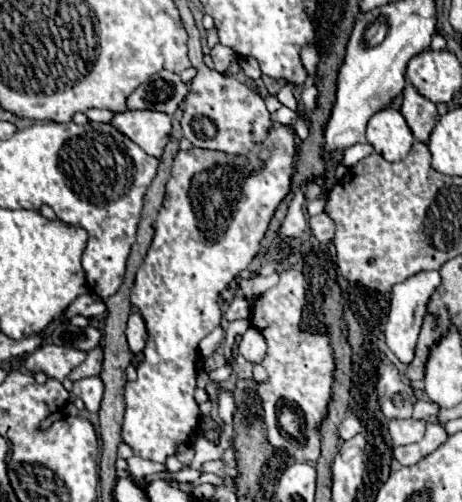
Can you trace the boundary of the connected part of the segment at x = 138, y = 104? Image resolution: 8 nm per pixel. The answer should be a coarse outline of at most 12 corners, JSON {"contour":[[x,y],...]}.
{"contour":[[169,70],[153,74],[127,100],[129,110],[173,114],[189,88]]}

